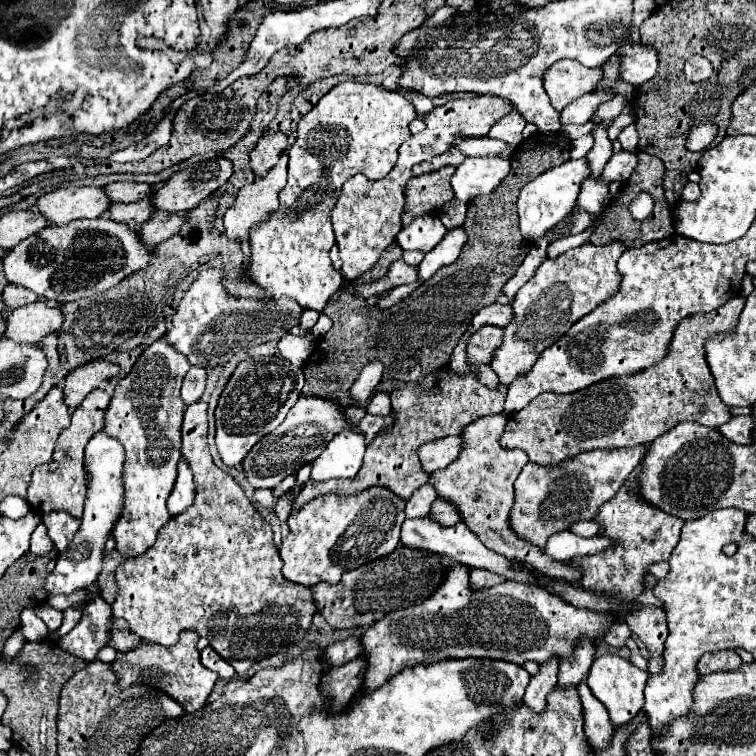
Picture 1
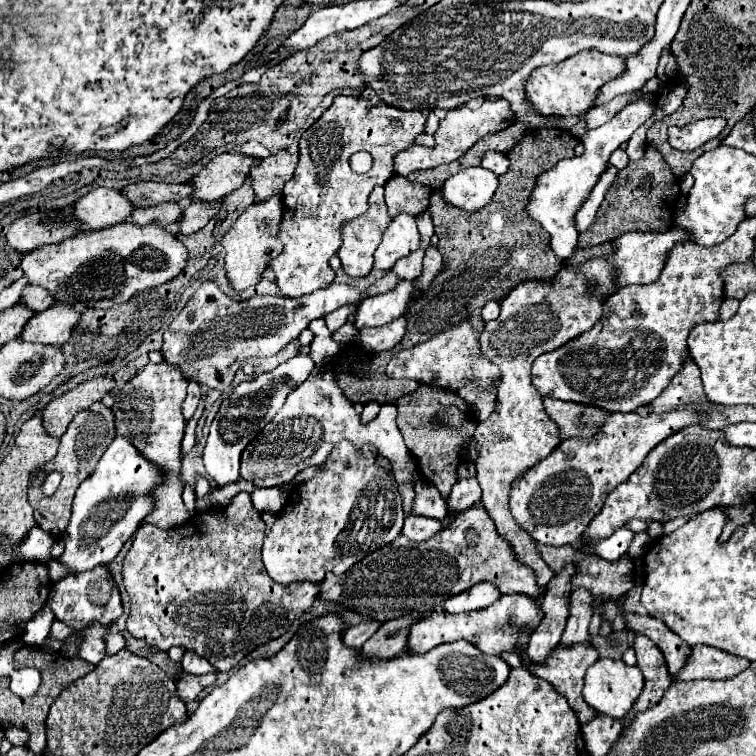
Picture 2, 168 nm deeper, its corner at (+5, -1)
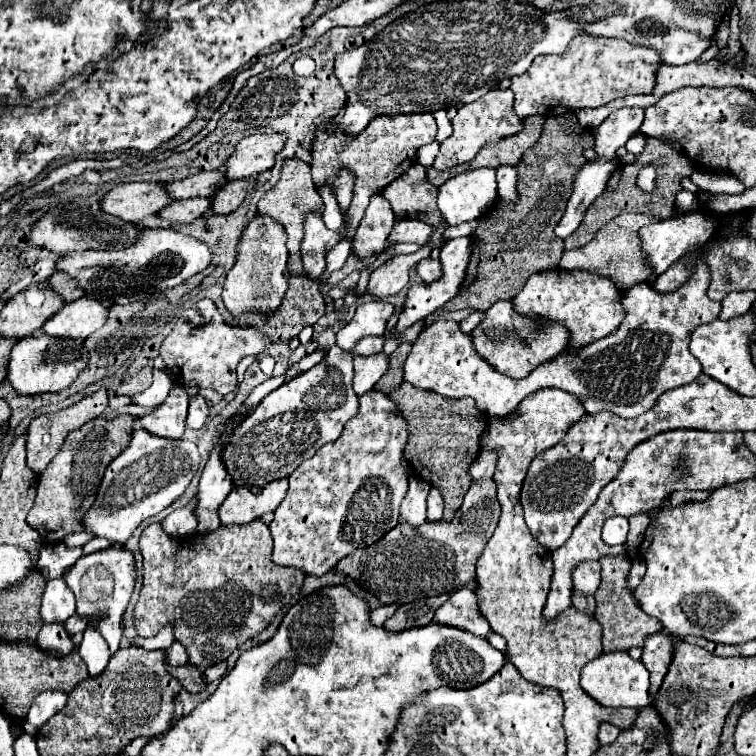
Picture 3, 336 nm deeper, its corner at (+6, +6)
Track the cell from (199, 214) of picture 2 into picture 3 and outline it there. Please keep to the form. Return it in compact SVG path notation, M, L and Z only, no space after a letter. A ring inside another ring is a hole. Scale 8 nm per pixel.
M256 177L228 181L228 185L212 197L212 211L220 213L220 215L234 213L242 205L242 201L250 193L250 189L254 189L254 185L256 185Z

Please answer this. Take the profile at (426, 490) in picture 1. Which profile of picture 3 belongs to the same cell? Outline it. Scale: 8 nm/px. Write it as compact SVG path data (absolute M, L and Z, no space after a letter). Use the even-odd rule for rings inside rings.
M432 487L430 493L428 493L428 521L440 521L442 519L442 509L444 509L442 495L436 487Z

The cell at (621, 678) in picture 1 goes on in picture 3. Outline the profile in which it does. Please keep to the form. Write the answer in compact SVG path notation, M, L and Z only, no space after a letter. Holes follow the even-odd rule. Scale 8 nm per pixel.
M610 651L602 653L594 661L590 661L582 669L582 679L580 679L582 689L600 705L604 707L632 707L632 709L642 709L642 705L650 705L650 681L648 681L648 671L640 661L634 661L626 651Z

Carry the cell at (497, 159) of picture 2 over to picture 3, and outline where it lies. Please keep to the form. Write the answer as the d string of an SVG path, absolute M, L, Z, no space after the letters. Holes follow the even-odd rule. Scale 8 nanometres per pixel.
M498 167L496 169L496 177L498 177L498 199L502 201L516 201L518 199L518 191L516 191L516 183L518 183L518 173L516 167Z

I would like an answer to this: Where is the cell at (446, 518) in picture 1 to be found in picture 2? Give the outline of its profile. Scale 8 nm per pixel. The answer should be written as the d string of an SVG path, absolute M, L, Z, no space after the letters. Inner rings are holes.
M465 478L465 480L459 480L453 486L453 490L447 498L447 510L451 514L465 512L467 508L475 506L479 500L481 500L481 488L479 488L477 480L475 478L469 478L469 480Z

